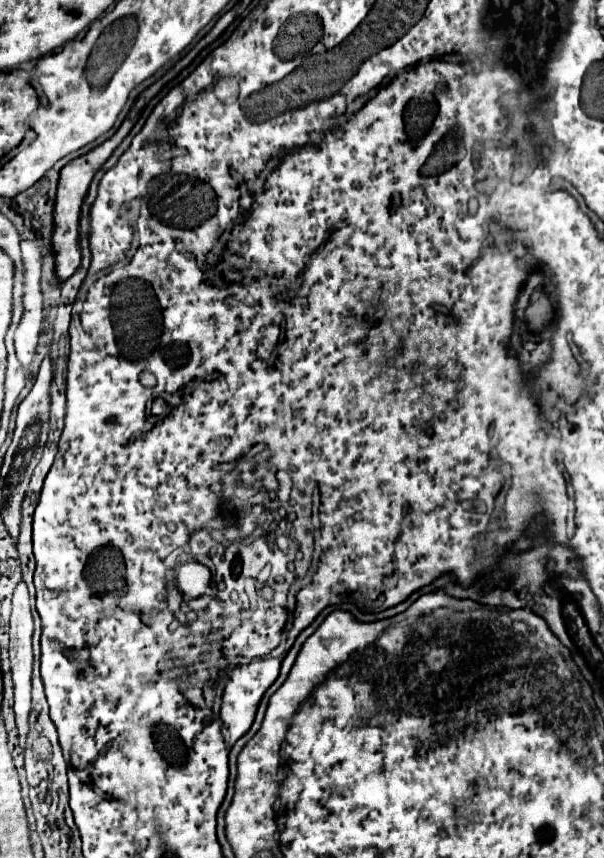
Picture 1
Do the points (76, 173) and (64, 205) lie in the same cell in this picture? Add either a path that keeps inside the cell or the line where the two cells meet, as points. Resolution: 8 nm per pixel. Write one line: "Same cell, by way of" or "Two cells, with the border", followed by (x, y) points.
Same cell, by way of (74, 189)

